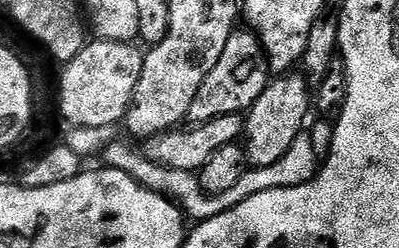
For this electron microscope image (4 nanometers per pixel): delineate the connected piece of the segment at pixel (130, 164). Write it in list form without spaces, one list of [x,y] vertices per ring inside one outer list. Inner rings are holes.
[[[307,134],[295,138],[295,143],[291,145],[291,150],[287,150],[287,154],[283,154],[283,158],[279,158],[279,162],[275,162],[271,166],[263,166],[262,168],[250,167],[243,174],[243,178],[239,178],[238,184],[231,186],[231,190],[225,190],[216,194],[209,192],[203,186],[198,173],[188,172],[187,170],[175,170],[171,166],[156,164],[142,151],[137,149],[136,152],[131,145],[124,144],[121,138],[114,139],[112,144],[105,147],[103,159],[105,159],[103,161],[104,167],[119,170],[123,174],[127,174],[135,182],[139,182],[139,186],[143,186],[160,196],[169,197],[170,200],[179,205],[182,213],[193,222],[215,218],[227,210],[239,206],[239,202],[247,202],[247,198],[255,198],[255,194],[263,194],[267,190],[303,186],[307,182],[314,180],[319,171],[319,158],[315,154],[311,138]]]

